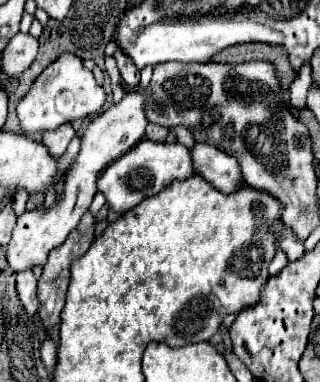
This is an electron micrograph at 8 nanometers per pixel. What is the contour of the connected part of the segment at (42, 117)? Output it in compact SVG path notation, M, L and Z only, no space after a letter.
M62 53L38 75L38 79L30 85L28 93L20 99L16 107L20 129L26 135L42 135L46 131L54 131L74 119L100 113L104 99L104 89L94 81L92 71L82 65L82 59L72 53Z

